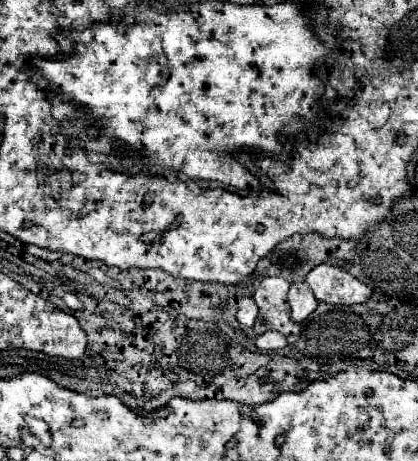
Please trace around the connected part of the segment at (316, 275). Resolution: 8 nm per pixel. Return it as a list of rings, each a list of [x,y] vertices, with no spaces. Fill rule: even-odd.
[[[319,264],[311,270],[311,290],[319,302],[341,306],[361,304],[371,298],[371,288],[367,284],[331,264]]]

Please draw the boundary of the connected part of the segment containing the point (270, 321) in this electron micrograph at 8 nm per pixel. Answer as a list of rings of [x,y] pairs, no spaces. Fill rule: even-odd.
[[[266,277],[255,291],[254,300],[259,306],[259,318],[255,320],[253,332],[263,334],[265,330],[277,330],[295,342],[299,336],[299,324],[290,318],[287,292],[290,283],[282,277]]]

